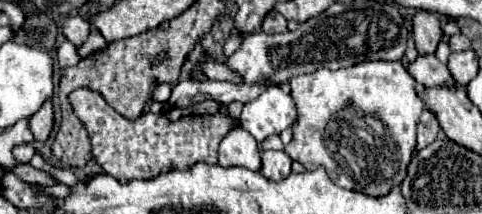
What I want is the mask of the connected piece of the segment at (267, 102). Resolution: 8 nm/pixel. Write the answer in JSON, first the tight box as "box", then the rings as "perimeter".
{"box":[239,86,297,142],"perimeter":[[[267,86],[253,102],[243,106],[239,126],[247,130],[257,142],[267,136],[281,134],[297,122],[297,106],[293,98],[279,86]]]}

